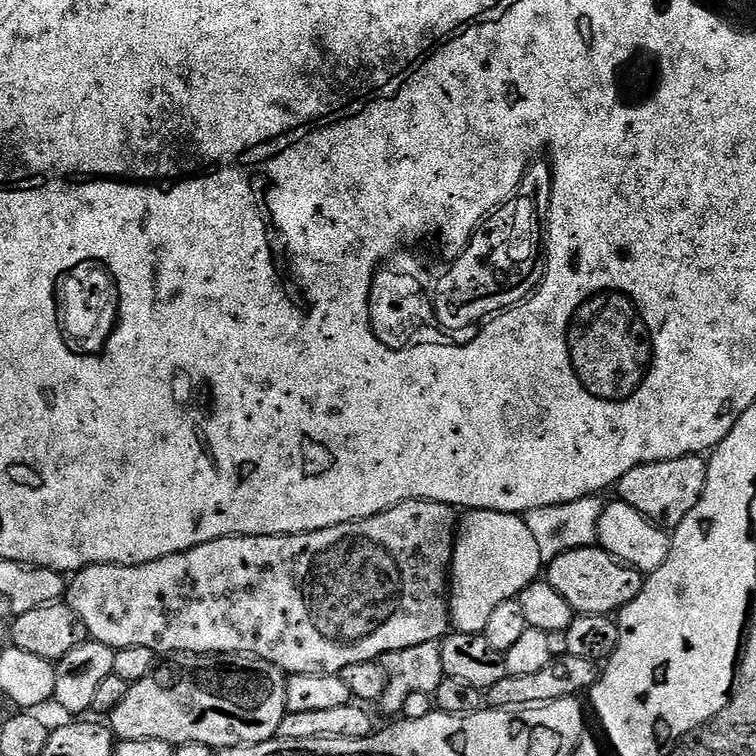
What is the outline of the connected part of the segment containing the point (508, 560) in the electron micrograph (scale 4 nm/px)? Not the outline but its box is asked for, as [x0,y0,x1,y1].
[448,510,542,636]

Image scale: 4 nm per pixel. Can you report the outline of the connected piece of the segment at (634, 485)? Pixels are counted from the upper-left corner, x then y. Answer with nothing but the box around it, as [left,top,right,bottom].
[614,455,708,530]

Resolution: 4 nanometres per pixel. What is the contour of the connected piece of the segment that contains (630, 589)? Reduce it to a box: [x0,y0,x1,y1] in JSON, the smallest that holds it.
[546,546,646,616]

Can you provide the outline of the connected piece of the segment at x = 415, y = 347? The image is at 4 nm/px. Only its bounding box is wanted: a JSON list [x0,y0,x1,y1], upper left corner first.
[368,228,453,356]

